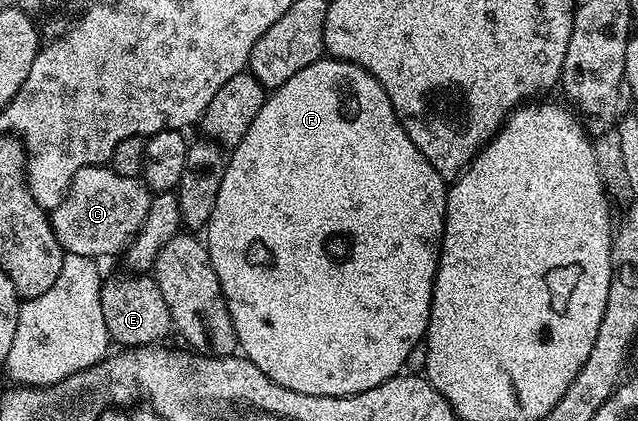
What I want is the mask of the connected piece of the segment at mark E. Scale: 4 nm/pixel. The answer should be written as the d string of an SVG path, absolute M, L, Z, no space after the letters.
M123 272L117 278L103 279L100 287L102 315L108 329L108 337L120 348L154 346L165 341L164 337L173 333L174 327L170 308L162 297L156 279L151 273L138 274Z

